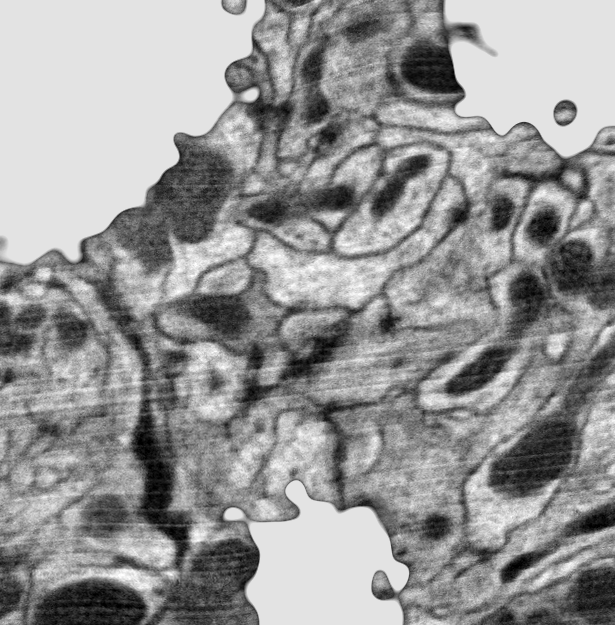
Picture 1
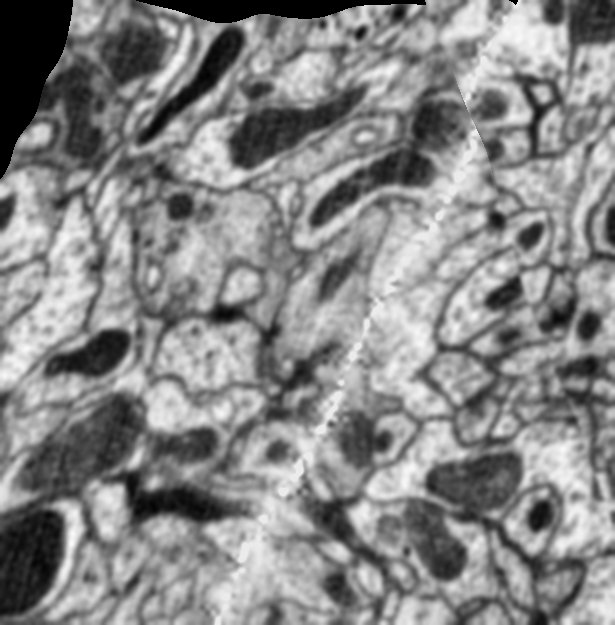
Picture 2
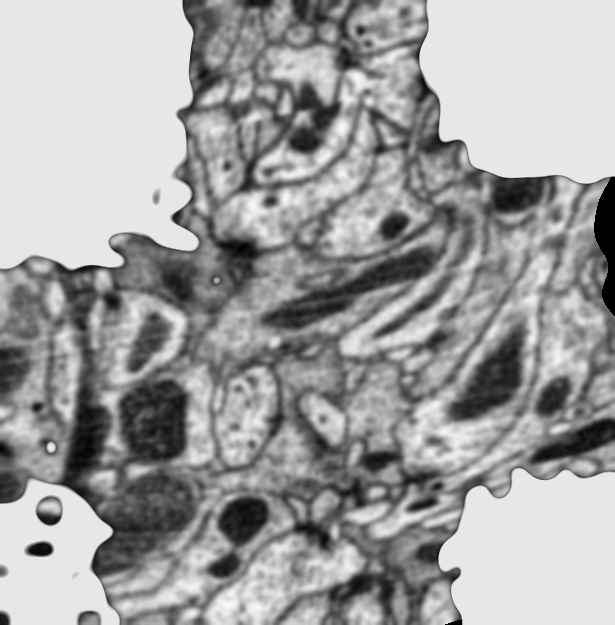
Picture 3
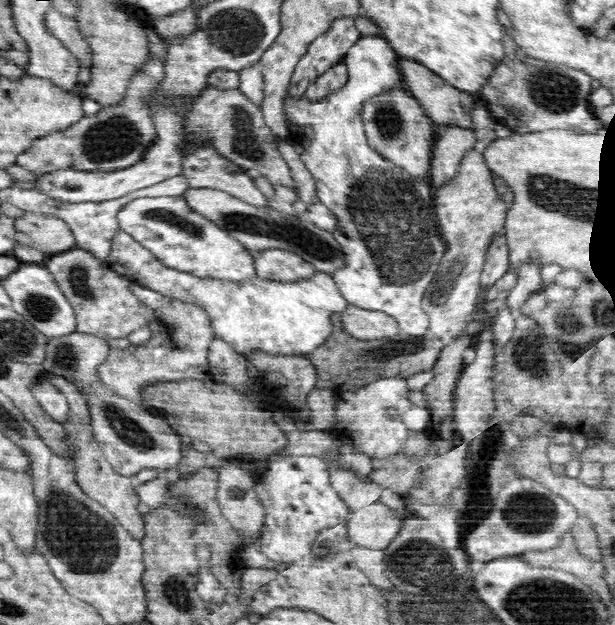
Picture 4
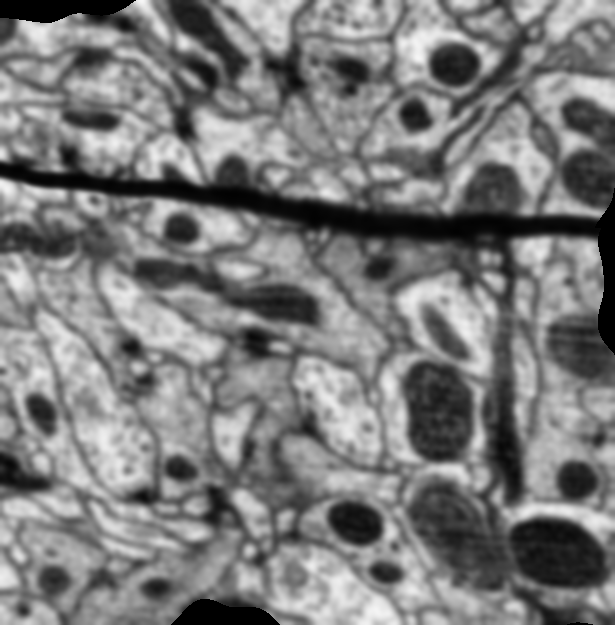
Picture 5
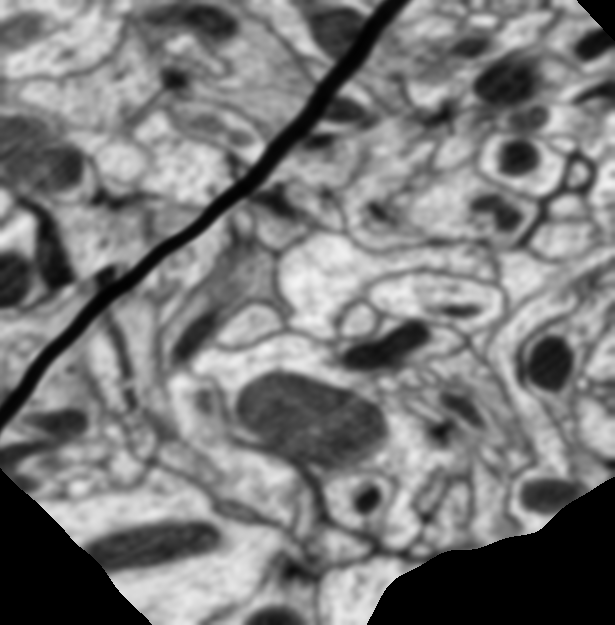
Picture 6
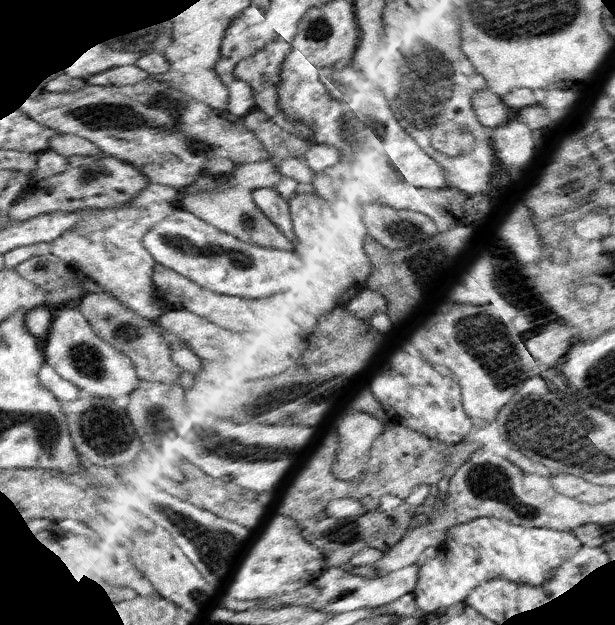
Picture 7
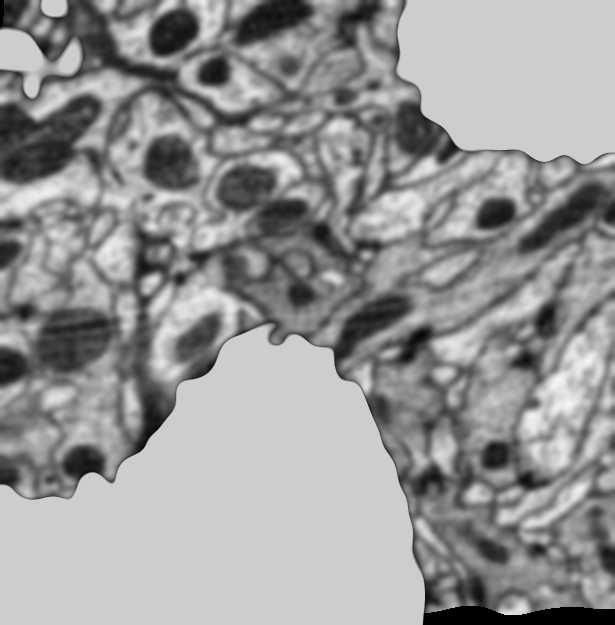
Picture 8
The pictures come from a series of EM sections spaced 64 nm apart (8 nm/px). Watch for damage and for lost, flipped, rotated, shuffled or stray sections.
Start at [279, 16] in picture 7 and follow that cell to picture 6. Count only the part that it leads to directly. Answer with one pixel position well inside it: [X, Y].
[314, 407]

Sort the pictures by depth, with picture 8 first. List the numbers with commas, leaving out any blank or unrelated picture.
8, 5, 3, 7, 2, 1, 4, 6

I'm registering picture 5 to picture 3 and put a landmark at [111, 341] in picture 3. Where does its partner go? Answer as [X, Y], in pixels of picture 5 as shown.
[470, 321]

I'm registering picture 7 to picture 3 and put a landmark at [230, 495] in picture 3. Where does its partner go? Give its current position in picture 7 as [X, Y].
[487, 454]

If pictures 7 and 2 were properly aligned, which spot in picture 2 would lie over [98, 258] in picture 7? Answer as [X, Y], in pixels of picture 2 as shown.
[553, 169]

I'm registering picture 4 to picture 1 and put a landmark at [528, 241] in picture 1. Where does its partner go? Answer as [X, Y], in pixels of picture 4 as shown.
[55, 313]

